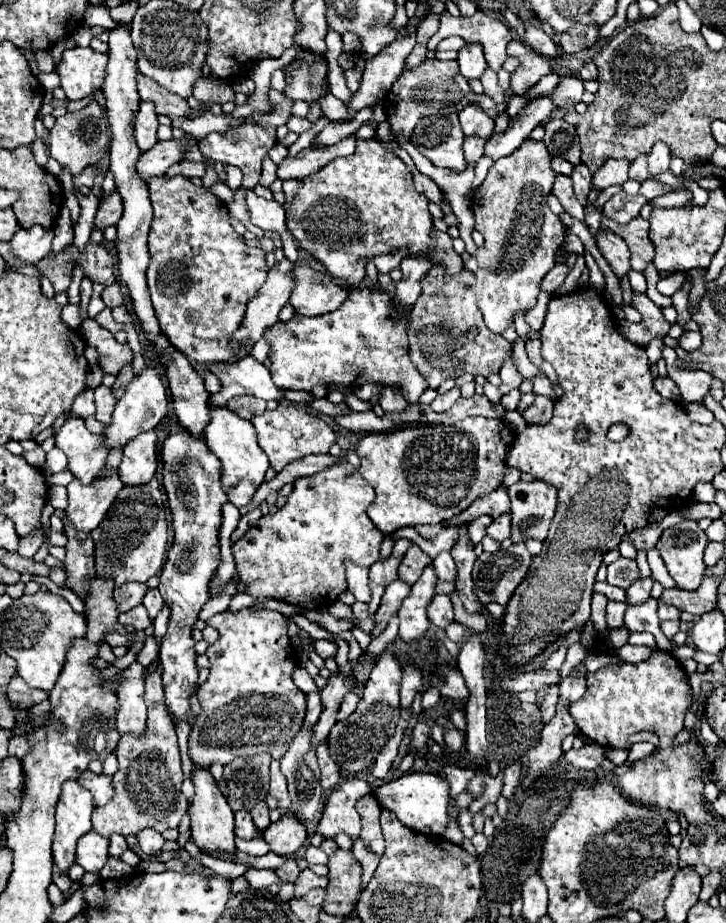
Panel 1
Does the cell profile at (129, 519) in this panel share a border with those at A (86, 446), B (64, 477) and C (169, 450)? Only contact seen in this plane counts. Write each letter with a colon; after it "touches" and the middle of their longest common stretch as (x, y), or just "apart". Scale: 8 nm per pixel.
A: apart
B: apart
C: touches (164, 561)

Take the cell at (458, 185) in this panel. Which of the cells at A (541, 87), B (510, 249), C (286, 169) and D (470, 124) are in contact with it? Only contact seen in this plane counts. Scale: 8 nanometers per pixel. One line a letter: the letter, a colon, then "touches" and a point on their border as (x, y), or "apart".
A: apart
B: touches (473, 214)
C: apart
D: apart

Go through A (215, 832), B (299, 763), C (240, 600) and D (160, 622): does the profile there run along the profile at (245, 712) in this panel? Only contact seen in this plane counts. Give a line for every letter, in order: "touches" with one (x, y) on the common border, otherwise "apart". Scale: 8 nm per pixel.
A: touches (200, 765)
B: touches (290, 743)
C: touches (239, 609)
D: apart

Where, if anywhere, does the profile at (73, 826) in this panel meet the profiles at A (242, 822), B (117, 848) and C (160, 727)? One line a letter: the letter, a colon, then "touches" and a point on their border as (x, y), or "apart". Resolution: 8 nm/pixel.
A: apart
B: apart
C: touches (90, 818)

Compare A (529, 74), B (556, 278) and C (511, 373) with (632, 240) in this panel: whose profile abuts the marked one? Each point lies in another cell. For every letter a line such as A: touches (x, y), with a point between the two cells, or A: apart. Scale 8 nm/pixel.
A: apart
B: apart
C: apart

